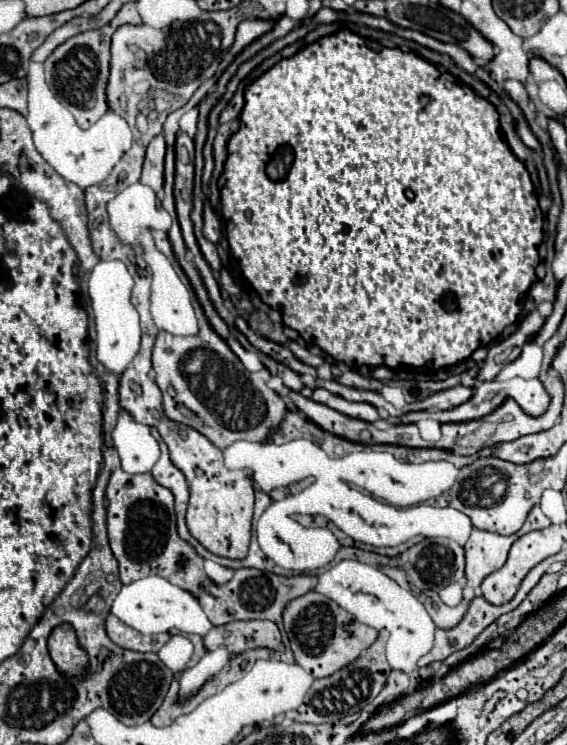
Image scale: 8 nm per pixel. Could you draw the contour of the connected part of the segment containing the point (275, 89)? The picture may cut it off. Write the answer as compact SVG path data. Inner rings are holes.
M339 29L297 51L293 57L281 59L245 87L241 127L229 137L219 191L229 249L245 279L269 307L281 313L287 327L295 329L305 341L315 341L333 359L357 363L357 367L385 365L395 369L397 365L409 365L417 371L427 371L455 365L471 357L477 347L489 345L505 327L517 321L529 287L537 281L535 267L539 265L537 249L543 241L543 213L525 165L503 139L497 109L469 85L427 59L397 47L383 47L349 29ZM267 167L269 171L277 171L275 179L267 175Z

